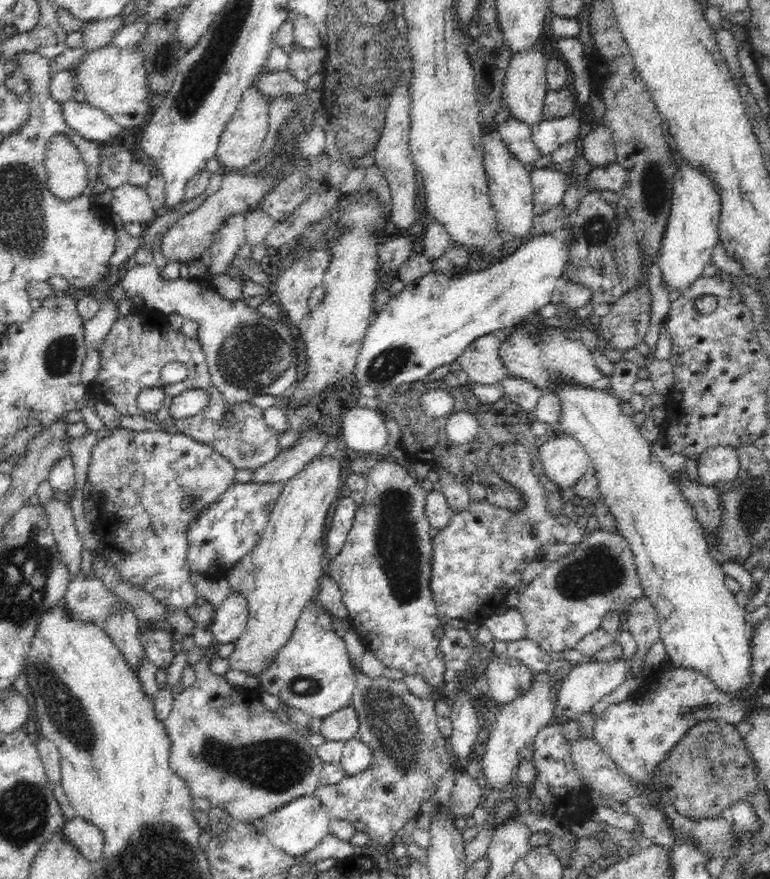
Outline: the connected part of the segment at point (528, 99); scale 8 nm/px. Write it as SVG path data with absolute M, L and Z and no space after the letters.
M540 47L530 51L519 51L511 56L505 75L503 103L509 108L511 116L530 127L543 121L544 100L546 99L547 75L546 64L549 58L542 54Z

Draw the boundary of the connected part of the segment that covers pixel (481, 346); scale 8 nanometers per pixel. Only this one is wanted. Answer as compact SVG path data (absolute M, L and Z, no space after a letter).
M492 333L468 345L457 358L472 383L498 385L507 375L500 359L500 340Z

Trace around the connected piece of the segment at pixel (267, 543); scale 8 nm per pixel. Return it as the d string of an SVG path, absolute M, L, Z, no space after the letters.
M314 456L294 478L290 478L283 486L276 504L269 515L267 528L258 545L246 554L228 575L228 583L232 584L232 592L238 590L248 602L249 617L246 628L236 642L234 651L227 660L230 669L242 671L254 677L260 677L274 665L278 650L288 642L299 616L319 588L319 581L326 573L326 555L324 551L324 524L326 515L332 504L342 494L342 468L334 458Z

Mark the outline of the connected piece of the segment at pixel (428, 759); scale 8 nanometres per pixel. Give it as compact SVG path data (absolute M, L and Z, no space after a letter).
M358 670L354 674L355 690L353 692L354 708L359 720L358 738L372 749L369 767L354 776L343 778L340 782L328 786L319 786L314 794L329 811L329 818L346 820L354 825L358 832L366 832L373 842L385 846L397 837L396 834L406 826L406 822L421 814L420 806L432 800L436 786L444 772L448 770L448 753L444 749L445 739L438 729L438 714L434 711L437 698L435 693L428 699L418 699L406 683L391 680L384 676L369 678Z

